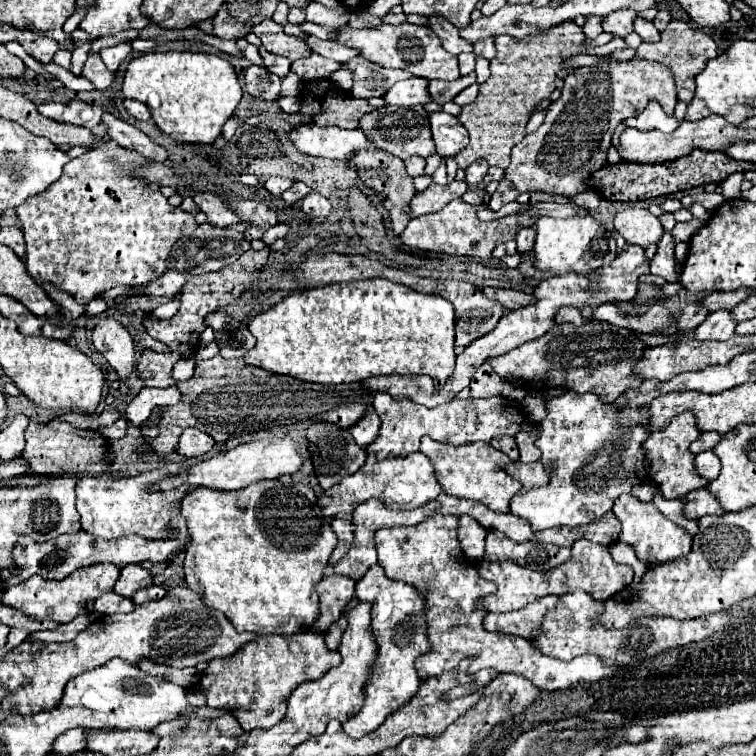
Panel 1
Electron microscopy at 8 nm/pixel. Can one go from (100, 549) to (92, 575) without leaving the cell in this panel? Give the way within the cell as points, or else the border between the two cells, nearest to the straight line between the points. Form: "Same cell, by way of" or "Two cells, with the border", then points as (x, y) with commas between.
Two cells, with the border (15, 582), (23, 581), (36, 575), (44, 579), (61, 581), (63, 578), (79, 570), (79, 568), (103, 562), (110, 562), (121, 569)

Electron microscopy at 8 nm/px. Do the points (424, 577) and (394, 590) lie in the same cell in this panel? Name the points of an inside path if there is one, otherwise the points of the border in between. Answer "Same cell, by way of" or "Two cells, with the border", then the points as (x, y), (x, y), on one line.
Two cells, with the border (377, 562), (384, 568), (385, 574), (390, 579), (412, 584), (426, 598), (426, 621), (431, 649), (428, 654), (421, 656), (416, 661), (415, 667)

